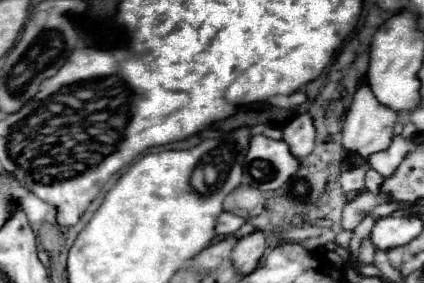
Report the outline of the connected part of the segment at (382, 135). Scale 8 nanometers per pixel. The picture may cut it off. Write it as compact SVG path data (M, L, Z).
M362 79L358 83L356 95L352 99L352 107L346 113L344 119L344 131L342 131L342 151L344 153L358 153L364 159L376 151L382 151L390 145L392 141L392 131L394 131L394 123L398 121L398 111L392 111L390 107L384 107L374 95L372 89L368 85L366 79Z

